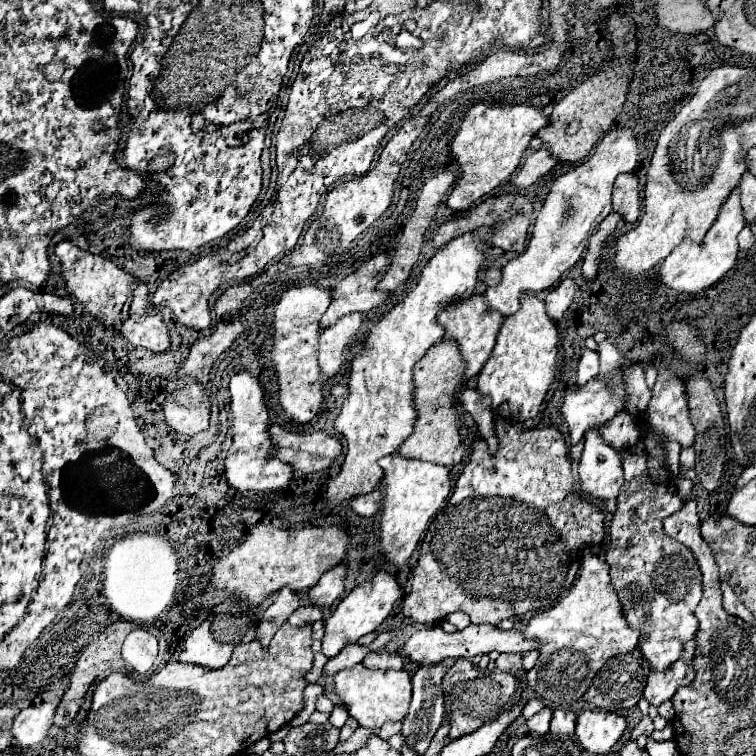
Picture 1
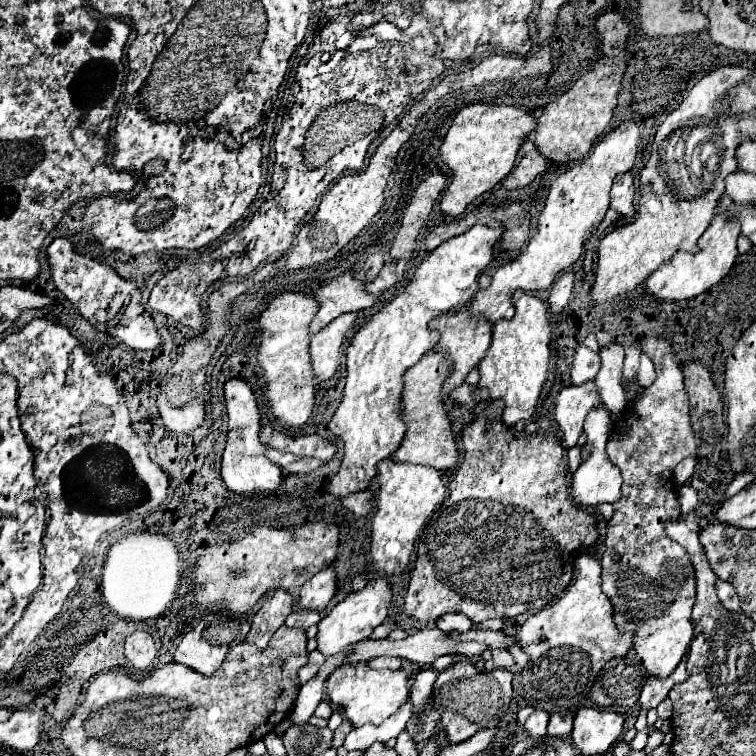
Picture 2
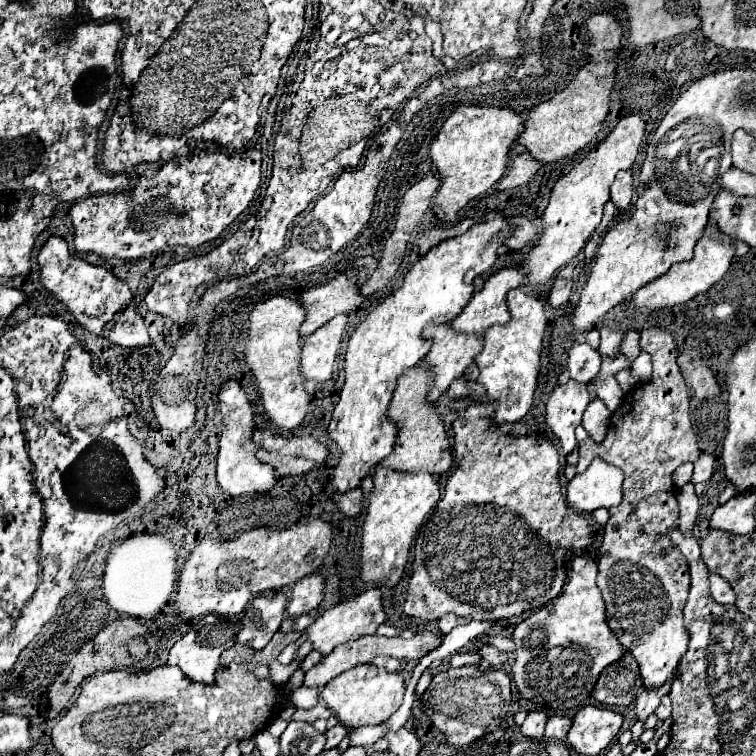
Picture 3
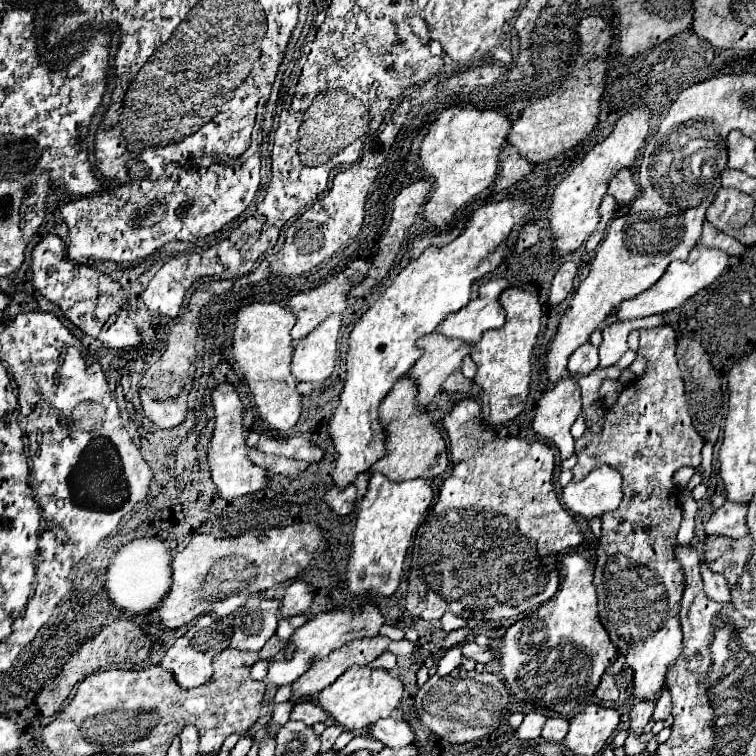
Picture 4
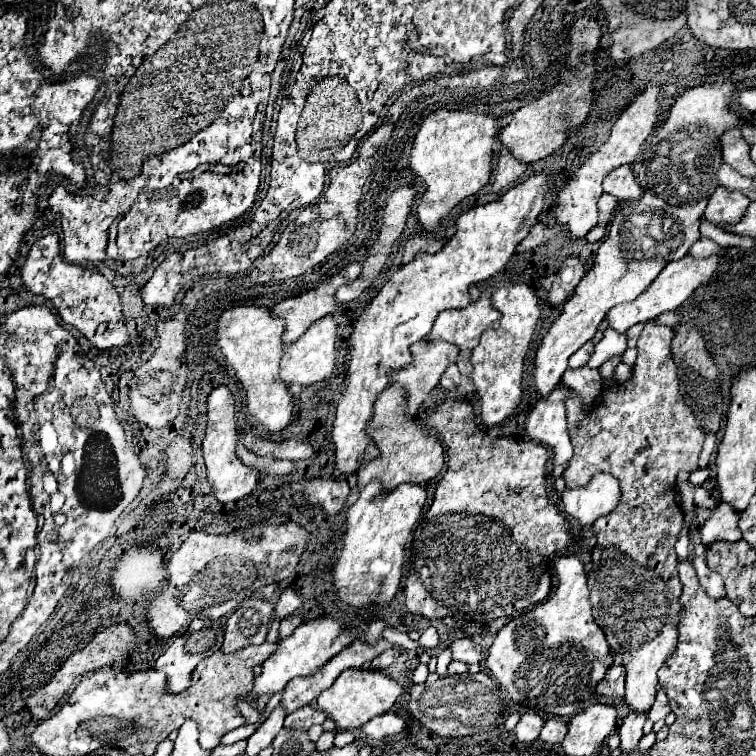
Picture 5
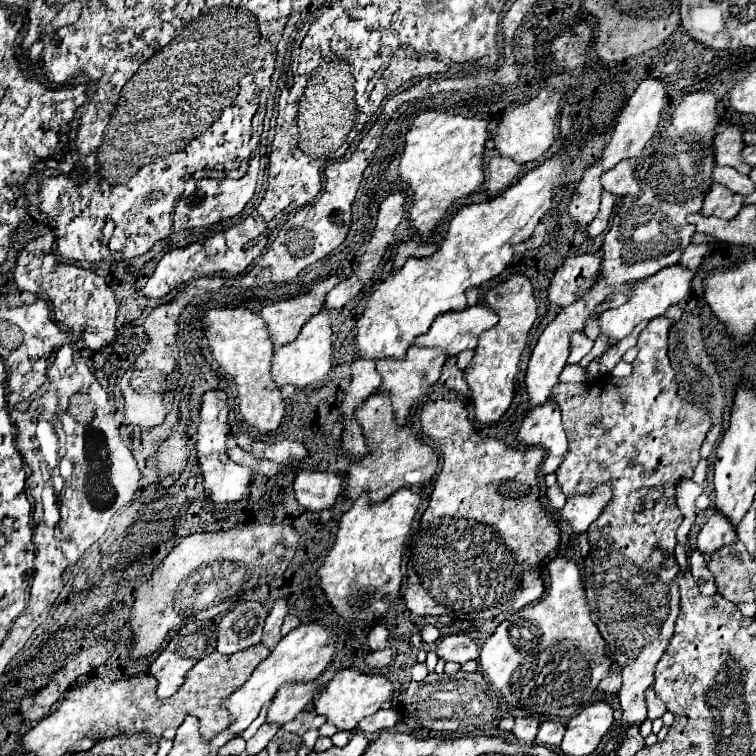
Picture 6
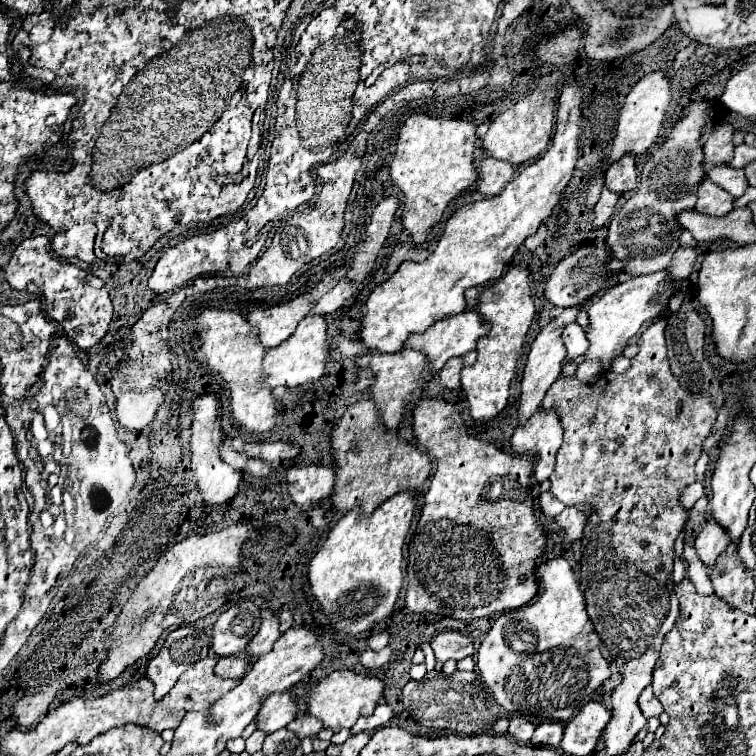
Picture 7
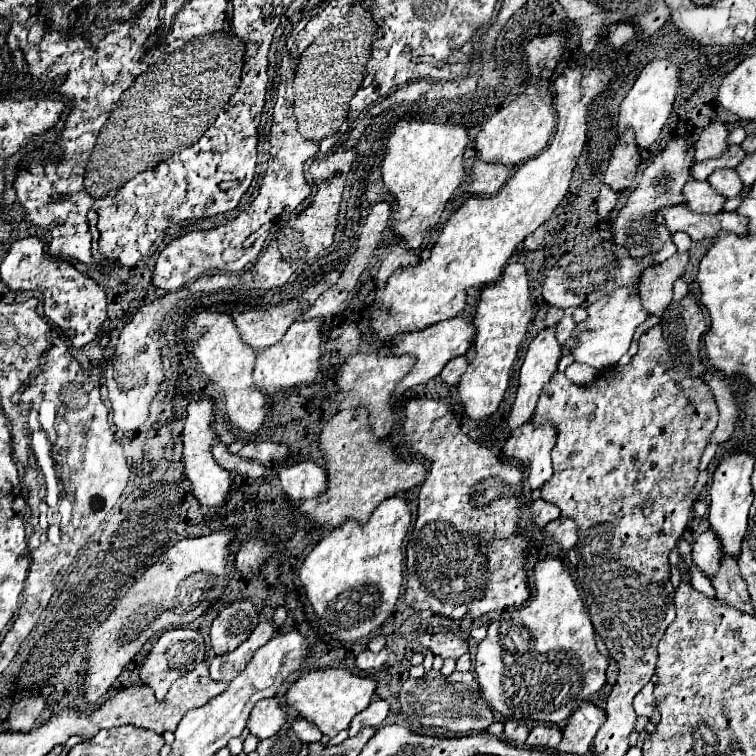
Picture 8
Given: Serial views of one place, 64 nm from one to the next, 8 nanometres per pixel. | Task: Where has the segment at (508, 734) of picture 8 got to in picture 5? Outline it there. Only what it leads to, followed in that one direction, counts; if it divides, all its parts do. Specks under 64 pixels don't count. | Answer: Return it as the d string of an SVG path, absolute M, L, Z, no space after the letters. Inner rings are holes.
M524 714L514 728L516 740L518 742L534 742L540 734L542 724L544 724L544 720L538 714Z

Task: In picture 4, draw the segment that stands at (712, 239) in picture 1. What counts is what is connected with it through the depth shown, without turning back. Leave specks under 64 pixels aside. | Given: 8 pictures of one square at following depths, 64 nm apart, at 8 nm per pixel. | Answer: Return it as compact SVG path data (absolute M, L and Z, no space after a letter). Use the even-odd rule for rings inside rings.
M694 248L690 252L688 260L684 260L684 262L680 262L680 260L670 262L670 266L666 268L664 276L654 286L650 286L646 292L642 292L640 296L636 296L632 300L622 302L614 310L616 320L618 322L626 322L626 320L636 320L636 318L646 318L650 314L664 314L664 312L670 312L670 310L678 308L690 296L694 296L698 290L710 286L722 274L726 264L728 264L728 254L726 252L714 250L714 248L712 250L710 248Z

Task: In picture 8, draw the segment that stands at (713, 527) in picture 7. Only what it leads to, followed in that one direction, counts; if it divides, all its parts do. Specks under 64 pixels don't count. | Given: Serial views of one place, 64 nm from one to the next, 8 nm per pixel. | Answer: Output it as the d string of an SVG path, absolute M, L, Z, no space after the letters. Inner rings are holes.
M706 530L704 534L700 534L700 538L694 542L692 548L692 562L704 572L706 578L716 576L718 568L720 568L720 544L714 536L714 532Z

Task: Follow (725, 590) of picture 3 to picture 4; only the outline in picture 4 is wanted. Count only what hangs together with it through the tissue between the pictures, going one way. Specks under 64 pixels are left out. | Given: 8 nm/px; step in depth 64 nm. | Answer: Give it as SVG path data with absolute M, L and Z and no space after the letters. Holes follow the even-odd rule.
M700 564L700 570L702 570L702 580L704 580L706 594L716 602L728 602L730 600L730 588L726 584L726 578L708 570L704 564Z

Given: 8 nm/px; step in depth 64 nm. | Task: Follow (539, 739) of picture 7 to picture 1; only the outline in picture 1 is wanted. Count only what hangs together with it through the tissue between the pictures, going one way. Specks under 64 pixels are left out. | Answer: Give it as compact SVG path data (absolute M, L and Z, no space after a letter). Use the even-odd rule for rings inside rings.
M554 710L554 716L550 720L550 734L554 736L568 736L574 732L576 726L576 714L566 710Z

